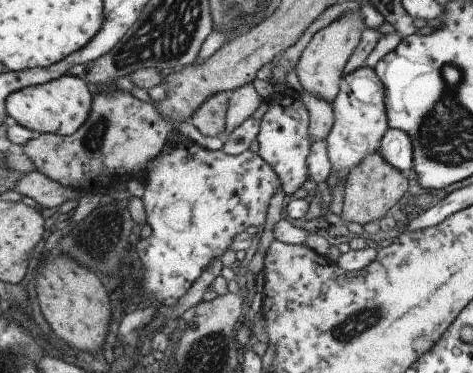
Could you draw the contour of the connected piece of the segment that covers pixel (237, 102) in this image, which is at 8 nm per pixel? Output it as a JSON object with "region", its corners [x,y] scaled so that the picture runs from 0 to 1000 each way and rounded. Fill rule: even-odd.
{"region":[[[535,220],[512,228],[484,249],[482,290],[478,298],[478,340],[467,370],[474,375],[493,343],[505,340],[529,308],[535,308],[548,282],[554,260],[539,241]]]}

